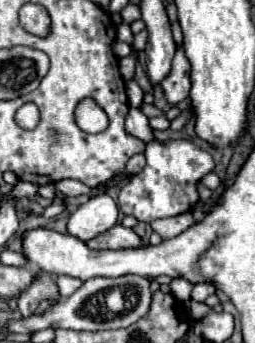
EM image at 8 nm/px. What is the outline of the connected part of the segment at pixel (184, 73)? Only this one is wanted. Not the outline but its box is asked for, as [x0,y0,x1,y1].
[161,48,191,106]

